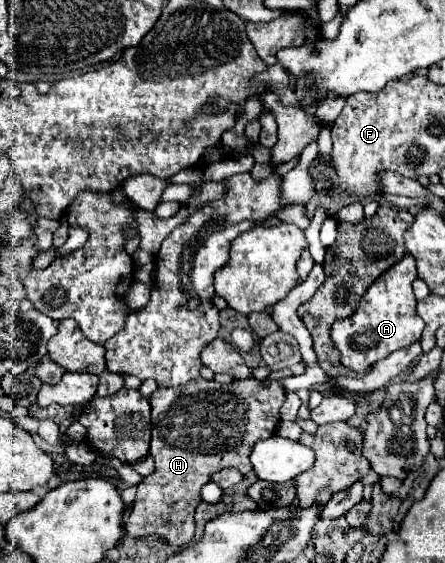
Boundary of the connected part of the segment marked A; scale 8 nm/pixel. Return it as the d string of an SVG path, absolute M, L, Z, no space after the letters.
M407 253L399 263L383 271L383 275L375 279L375 283L371 283L371 287L361 297L359 307L355 309L351 317L335 321L331 325L331 341L341 353L343 367L351 371L365 371L375 361L391 355L397 349L409 347L411 343L421 339L425 323L417 315L417 309L415 309L417 299L411 289L411 283L415 277L417 277L415 259L413 255Z

